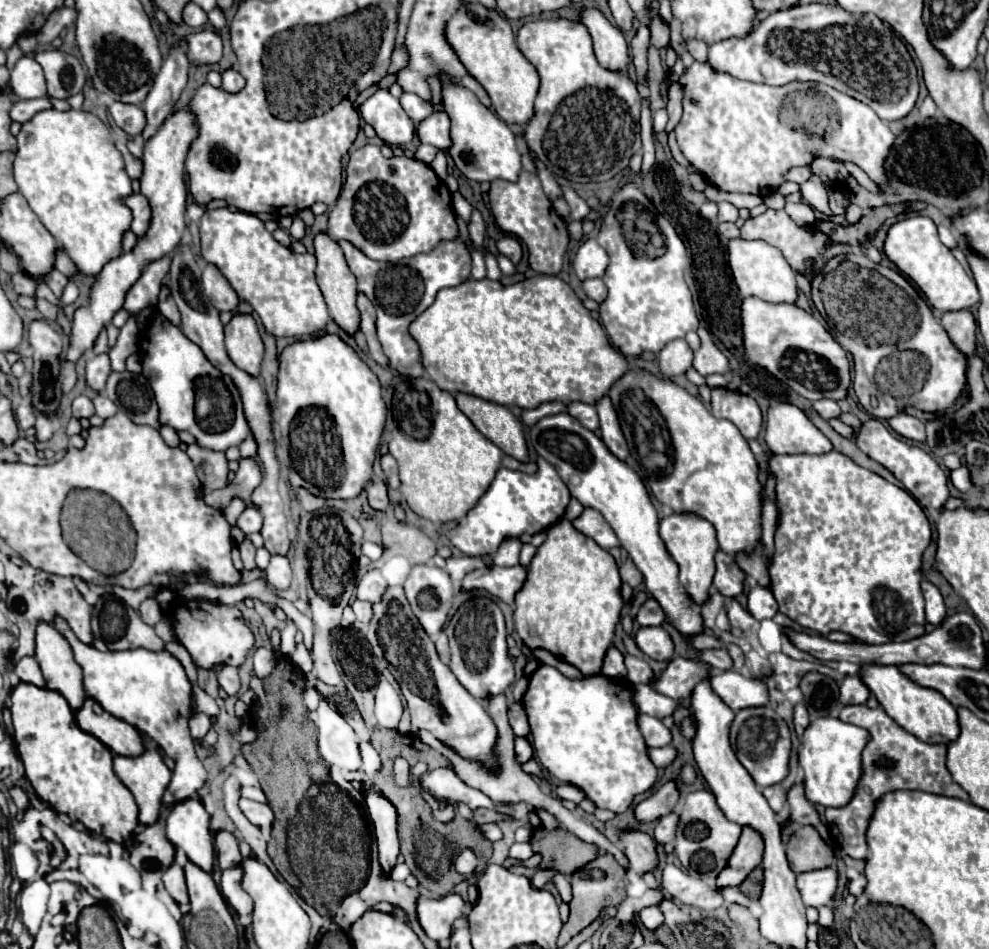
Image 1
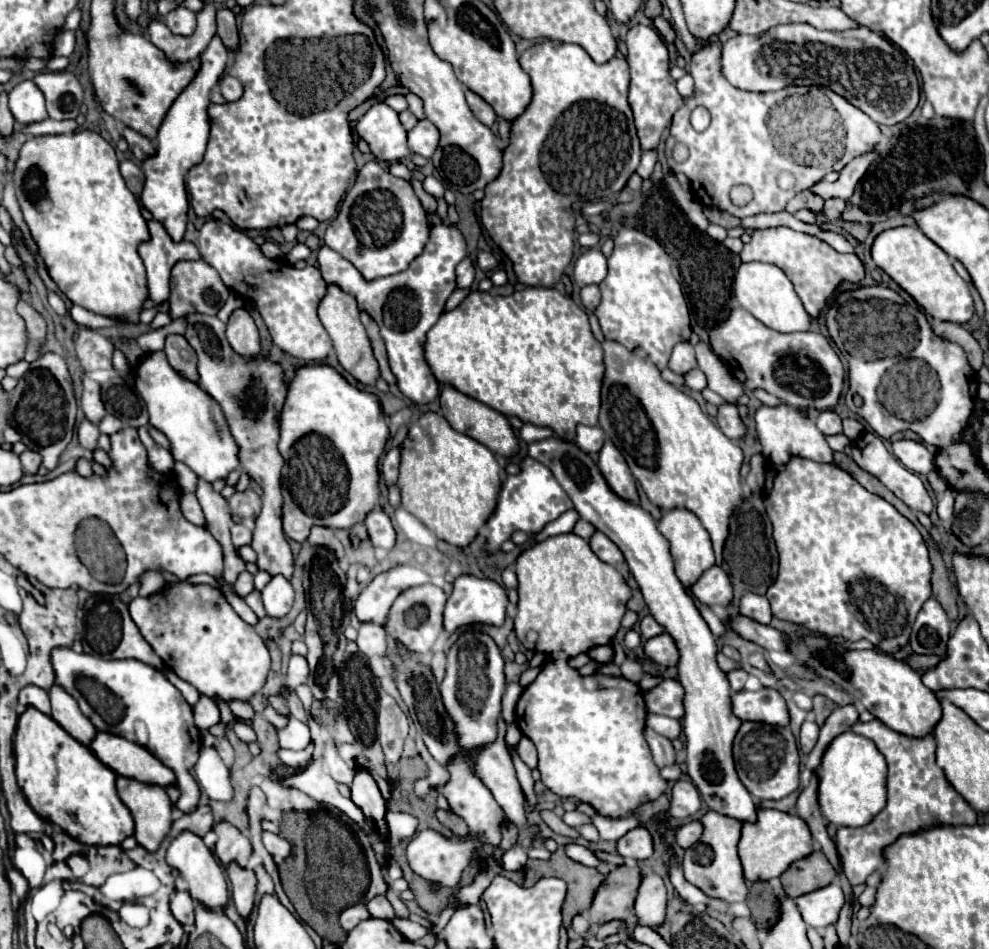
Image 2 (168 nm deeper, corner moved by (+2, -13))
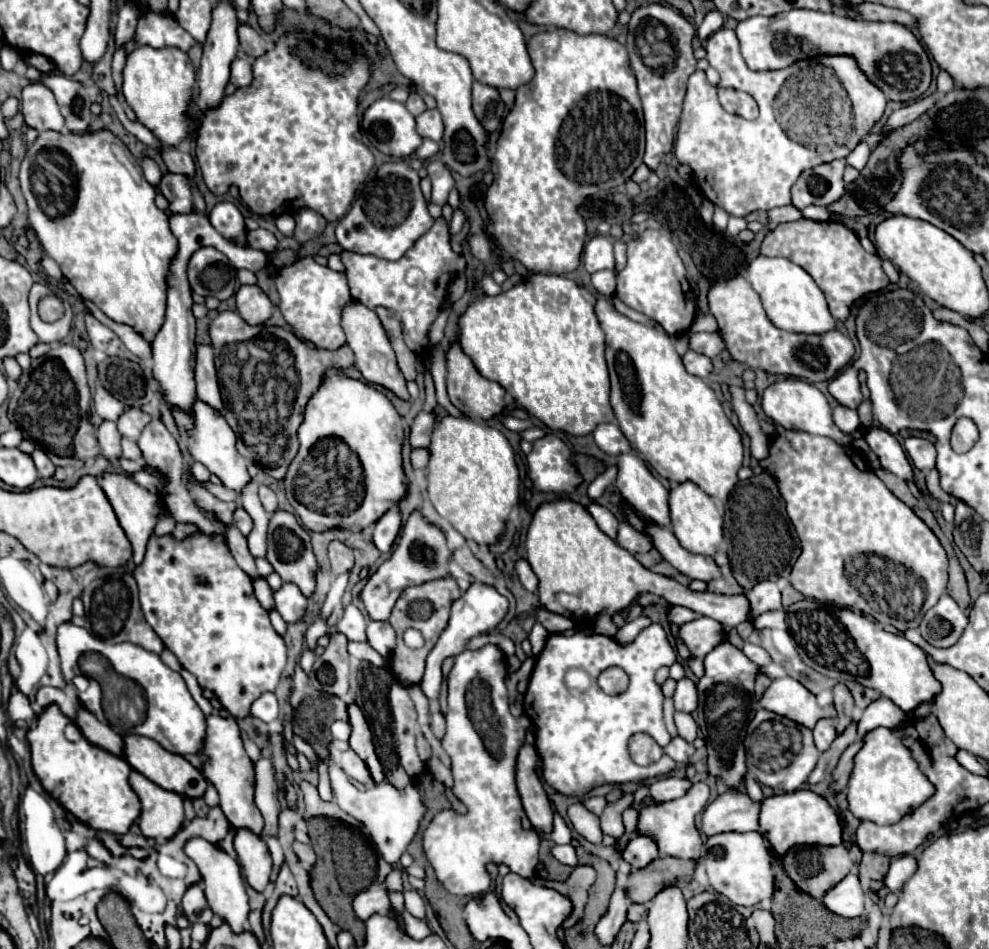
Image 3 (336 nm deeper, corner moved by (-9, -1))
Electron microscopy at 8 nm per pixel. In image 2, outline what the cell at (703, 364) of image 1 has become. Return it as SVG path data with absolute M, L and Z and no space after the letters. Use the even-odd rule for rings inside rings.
M694 368L694 370L684 374L684 384L690 390L704 390L706 388L706 376L704 376L704 372L700 372L700 368Z

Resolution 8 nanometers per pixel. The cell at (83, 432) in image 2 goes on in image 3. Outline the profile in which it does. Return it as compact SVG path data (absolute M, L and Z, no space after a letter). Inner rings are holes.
M105 420L97 428L97 440L99 440L99 446L101 446L101 454L107 460L113 460L113 458L119 458L121 456L121 436L117 432L115 422Z

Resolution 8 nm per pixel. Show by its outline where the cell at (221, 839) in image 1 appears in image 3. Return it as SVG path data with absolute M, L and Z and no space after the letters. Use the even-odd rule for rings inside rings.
M219 714L207 716L207 738L205 738L203 754L207 754L211 758L203 766L203 774L217 788L217 792L221 796L219 806L221 806L223 814L227 816L227 820L231 822L231 826L235 830L247 828L253 834L261 836L263 834L263 816L253 802L253 776L255 776L253 774L253 762L245 754L241 732L239 732L235 718L231 718L231 716L223 718Z

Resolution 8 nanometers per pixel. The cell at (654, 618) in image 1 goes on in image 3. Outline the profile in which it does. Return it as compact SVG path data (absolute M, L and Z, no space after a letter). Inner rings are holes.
M669 606L667 608L667 622L669 624L685 624L685 622L691 622L693 618L697 618L697 614L685 606Z

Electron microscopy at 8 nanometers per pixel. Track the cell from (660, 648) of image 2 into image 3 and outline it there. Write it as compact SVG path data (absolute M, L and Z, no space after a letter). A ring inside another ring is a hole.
M699 616L687 624L681 624L677 634L695 658L703 658L723 638L727 638L727 632L723 630L723 626L707 616Z

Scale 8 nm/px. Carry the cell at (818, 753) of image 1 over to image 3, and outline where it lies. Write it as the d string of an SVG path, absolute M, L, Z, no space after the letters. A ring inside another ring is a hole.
M875 728L863 736L863 746L853 758L853 770L847 784L847 802L853 816L877 824L895 824L933 792L933 784L919 772L911 752L889 728Z

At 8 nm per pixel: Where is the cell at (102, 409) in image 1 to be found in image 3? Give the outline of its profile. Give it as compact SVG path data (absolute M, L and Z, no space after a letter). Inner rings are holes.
M129 408L127 412L123 412L117 420L117 430L123 438L129 440L139 440L139 432L143 432L143 428L149 424L151 416L145 414L139 408Z

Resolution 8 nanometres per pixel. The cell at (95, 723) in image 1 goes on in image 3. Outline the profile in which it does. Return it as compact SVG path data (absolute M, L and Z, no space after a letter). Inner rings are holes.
M125 736L125 740L123 740L123 756L137 772L141 772L145 778L149 778L151 782L155 782L157 786L161 786L165 790L173 790L173 792L183 794L187 798L197 798L197 796L205 794L207 780L203 778L203 774L197 768L193 768L183 756L167 752L159 742L155 742L151 738Z

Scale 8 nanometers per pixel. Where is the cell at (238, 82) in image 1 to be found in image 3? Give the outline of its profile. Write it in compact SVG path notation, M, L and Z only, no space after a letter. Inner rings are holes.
M235 58L231 64L231 84L241 88L241 86L249 86L251 80L253 80L251 62L243 60L243 58Z

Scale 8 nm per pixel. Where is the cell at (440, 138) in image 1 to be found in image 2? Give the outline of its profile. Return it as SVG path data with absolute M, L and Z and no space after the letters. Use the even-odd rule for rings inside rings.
M420 120L410 132L408 132L408 148L424 158L432 158L436 144L440 140L438 128L430 120Z

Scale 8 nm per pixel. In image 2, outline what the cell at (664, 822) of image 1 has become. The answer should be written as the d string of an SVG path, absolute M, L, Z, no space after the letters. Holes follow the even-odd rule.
M692 820L692 822L684 824L684 826L678 830L678 834L676 834L678 846L680 846L680 848L690 848L692 844L698 842L698 838L702 836L702 830L704 830L704 826L702 826L700 820Z

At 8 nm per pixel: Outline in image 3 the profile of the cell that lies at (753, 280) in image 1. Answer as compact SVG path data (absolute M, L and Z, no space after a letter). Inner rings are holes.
M757 256L749 264L749 282L761 296L763 308L777 328L805 334L825 334L835 328L835 318L829 314L821 288L801 266L793 264L791 260Z

